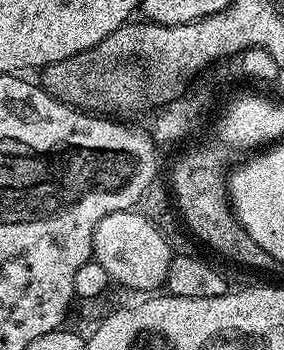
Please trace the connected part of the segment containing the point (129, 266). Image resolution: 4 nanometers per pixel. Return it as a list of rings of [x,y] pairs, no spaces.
[[[138,210],[114,212],[101,218],[93,234],[91,251],[95,261],[105,266],[116,285],[124,284],[127,288],[136,288],[137,291],[143,292],[139,294],[163,288],[165,274],[169,270],[169,262],[173,255],[166,235],[160,232],[156,224],[146,220]]]

